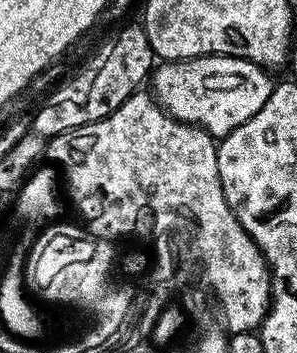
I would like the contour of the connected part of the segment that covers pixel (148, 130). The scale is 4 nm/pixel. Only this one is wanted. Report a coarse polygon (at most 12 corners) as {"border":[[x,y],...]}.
{"border":[[135,92],[94,122],[78,198],[150,186],[198,222],[207,284],[270,308],[270,267],[224,200],[216,139]]}

